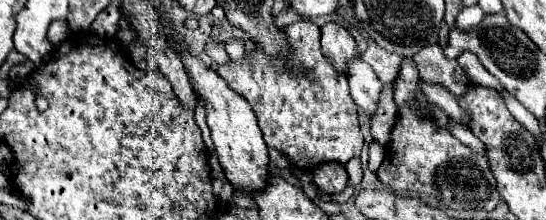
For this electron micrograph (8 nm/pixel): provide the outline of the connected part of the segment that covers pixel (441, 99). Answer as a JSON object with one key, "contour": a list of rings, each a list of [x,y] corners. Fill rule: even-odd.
{"contour":[[[420,79],[420,87],[422,87],[422,93],[428,97],[428,101],[436,103],[438,107],[442,107],[448,117],[452,117],[454,121],[458,121],[458,123],[462,123],[462,125],[468,125],[462,107],[456,105],[458,101],[454,99],[454,95],[452,95],[448,89],[444,89],[444,87],[438,85],[438,83],[428,83],[428,81],[424,81],[424,79]]]}

